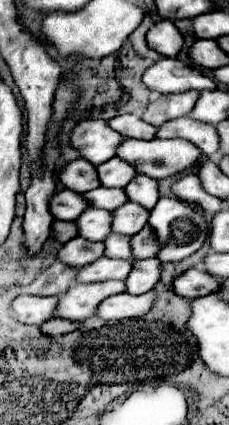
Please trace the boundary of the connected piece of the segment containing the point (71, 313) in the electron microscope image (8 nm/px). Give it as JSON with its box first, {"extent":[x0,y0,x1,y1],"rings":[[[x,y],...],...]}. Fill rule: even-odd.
{"extent":[56,281,124,321],"rings":[[[102,281],[102,283],[76,283],[58,301],[56,317],[70,321],[86,321],[96,313],[96,307],[110,295],[124,293],[124,281]]]}

